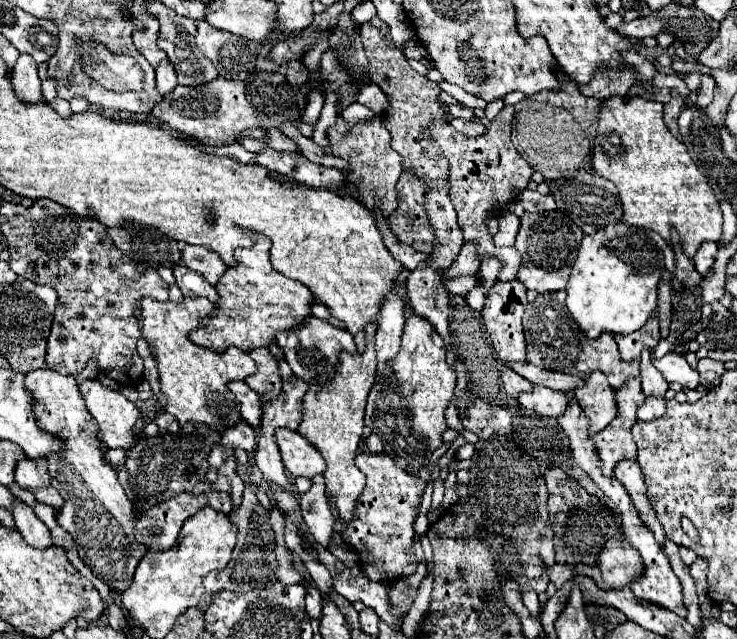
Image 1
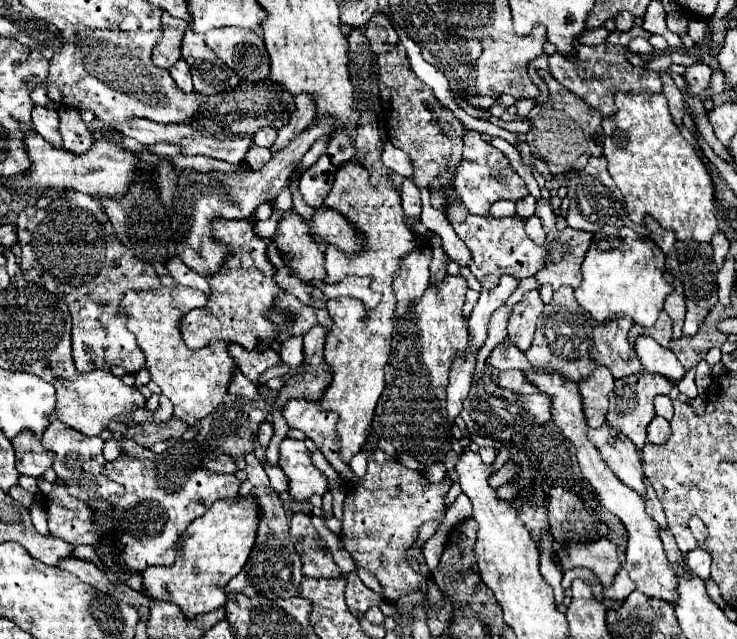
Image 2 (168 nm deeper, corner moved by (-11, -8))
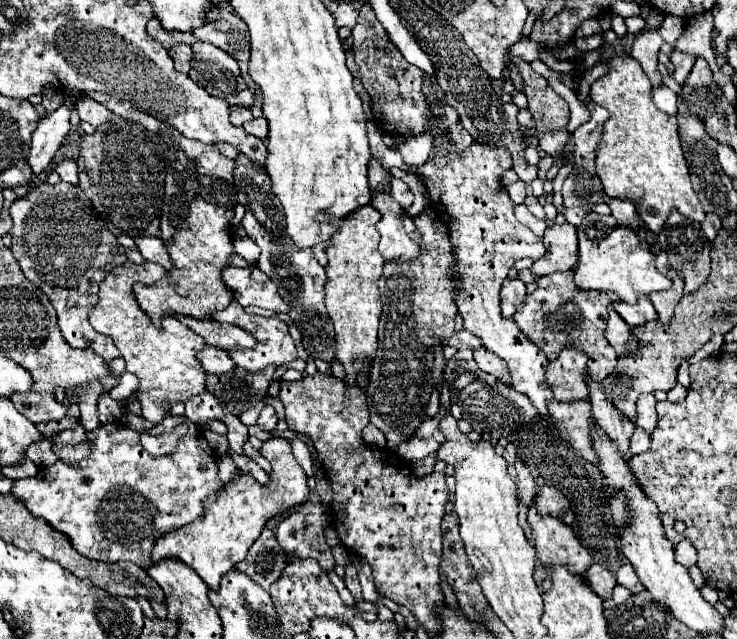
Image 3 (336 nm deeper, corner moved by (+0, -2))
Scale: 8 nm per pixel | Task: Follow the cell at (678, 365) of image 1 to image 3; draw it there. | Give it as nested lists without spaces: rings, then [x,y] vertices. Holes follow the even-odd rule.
[[[608,306],[608,322],[606,322],[606,340],[612,344],[612,348],[618,354],[624,354],[626,348],[634,350],[638,348],[638,340],[632,334],[632,328],[614,312],[612,306]]]

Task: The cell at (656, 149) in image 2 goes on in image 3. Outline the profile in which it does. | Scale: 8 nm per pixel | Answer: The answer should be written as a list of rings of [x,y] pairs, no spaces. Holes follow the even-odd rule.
[[[624,54],[624,56],[610,58],[608,72],[592,84],[590,98],[592,98],[592,102],[600,104],[602,108],[606,108],[610,112],[610,118],[604,126],[602,138],[596,148],[596,174],[604,186],[606,194],[610,198],[632,200],[636,204],[640,218],[648,226],[648,230],[652,230],[656,234],[662,230],[672,208],[678,208],[680,214],[684,214],[686,218],[698,220],[698,222],[702,222],[706,214],[704,214],[704,210],[696,198],[696,192],[692,188],[692,182],[690,182],[690,172],[688,172],[688,166],[686,166],[686,160],[684,160],[684,154],[680,148],[676,116],[668,116],[662,110],[658,110],[652,102],[650,90],[652,90],[652,84],[648,80],[648,76],[644,74],[644,70],[640,70],[640,62],[636,62],[628,54]]]

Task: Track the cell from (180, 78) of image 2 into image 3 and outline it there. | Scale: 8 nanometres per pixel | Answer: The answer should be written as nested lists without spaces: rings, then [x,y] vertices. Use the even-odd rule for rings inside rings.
[[[176,44],[170,50],[170,56],[174,60],[174,66],[178,72],[188,74],[190,72],[190,60],[192,60],[192,50],[188,44]]]

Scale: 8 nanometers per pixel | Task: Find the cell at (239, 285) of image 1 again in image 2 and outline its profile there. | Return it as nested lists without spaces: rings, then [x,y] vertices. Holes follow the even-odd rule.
[[[215,220],[213,224],[213,236],[219,238],[221,242],[229,244],[229,258],[227,264],[215,274],[215,278],[209,278],[211,284],[211,296],[205,308],[201,310],[191,310],[183,322],[181,322],[181,334],[183,340],[189,348],[203,348],[211,340],[223,340],[223,342],[233,342],[241,344],[247,350],[265,350],[271,346],[271,342],[277,338],[277,332],[287,332],[285,326],[279,326],[271,320],[271,314],[277,314],[275,310],[275,300],[283,292],[281,286],[275,282],[275,266],[269,260],[267,254],[267,244],[263,238],[259,238],[253,232],[253,226],[249,220]]]

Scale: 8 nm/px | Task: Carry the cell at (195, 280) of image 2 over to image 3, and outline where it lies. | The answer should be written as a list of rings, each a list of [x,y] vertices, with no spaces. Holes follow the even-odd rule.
[[[134,238],[136,246],[138,246],[138,252],[142,254],[144,260],[150,260],[150,262],[156,262],[160,266],[164,266],[166,270],[172,270],[172,262],[170,262],[170,256],[166,252],[166,244],[160,240],[160,238]]]

